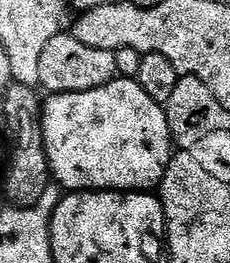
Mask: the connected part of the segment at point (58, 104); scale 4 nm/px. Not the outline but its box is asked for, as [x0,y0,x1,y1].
[43,77,173,193]

